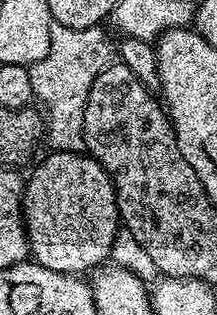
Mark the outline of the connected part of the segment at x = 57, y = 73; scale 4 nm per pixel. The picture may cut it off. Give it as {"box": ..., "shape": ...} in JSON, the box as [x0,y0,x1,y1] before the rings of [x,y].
{"box":[29,25,117,152],"shape":[[[52,25],[45,60],[37,60],[29,68],[34,101],[40,102],[38,105],[45,115],[45,142],[51,150],[80,152],[84,149],[85,108],[89,92],[97,76],[101,76],[101,72],[105,72],[105,68],[109,68],[117,58],[116,43],[111,43],[110,36],[103,29],[102,25],[89,28]]]}

